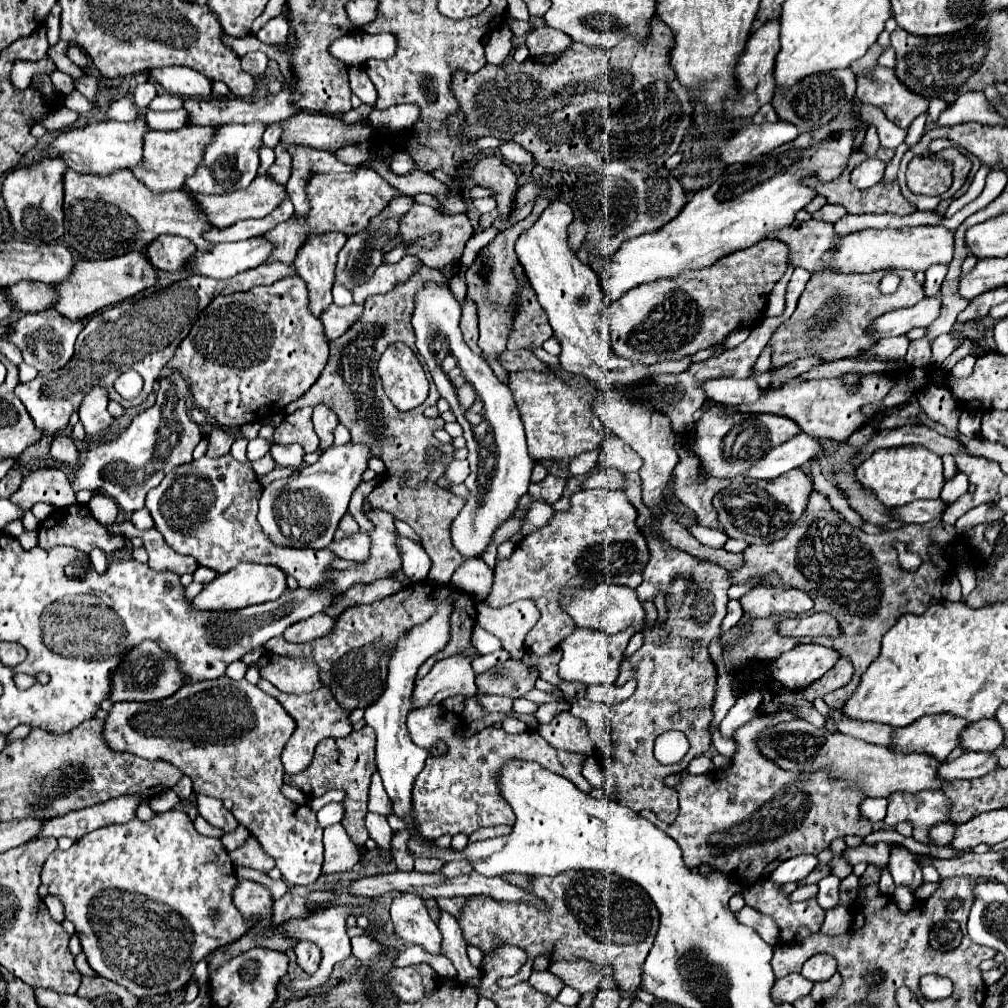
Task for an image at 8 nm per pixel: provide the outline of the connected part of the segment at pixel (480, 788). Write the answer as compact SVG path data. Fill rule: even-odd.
M425 706L409 712L407 728L413 742L425 750L437 742L447 746L445 754L427 756L425 768L413 786L417 824L423 836L429 836L431 840L437 840L443 834L455 836L459 832L469 836L481 826L515 824L515 812L509 802L505 802L497 786L501 768L511 760L537 762L545 770L571 780L579 790L591 792L591 784L587 784L585 776L581 774L585 756L549 746L549 742L543 740L543 736L535 730L527 730L523 734L507 734L501 728L487 726L485 730L473 734L469 740L463 740L463 728L453 732L453 712L445 710L443 706Z

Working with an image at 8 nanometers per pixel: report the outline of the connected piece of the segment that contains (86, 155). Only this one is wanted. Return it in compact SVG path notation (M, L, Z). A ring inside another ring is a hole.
M137 116L131 122L99 122L99 124L87 124L83 128L71 128L63 132L47 150L49 156L63 156L67 166L79 174L97 174L107 176L115 174L117 170L133 168L143 162L143 138L151 132L149 124L143 120L143 116Z

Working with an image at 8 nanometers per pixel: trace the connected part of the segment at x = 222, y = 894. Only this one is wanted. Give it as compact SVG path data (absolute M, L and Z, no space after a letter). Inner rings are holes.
M169 810L149 822L135 818L127 824L103 826L85 834L69 850L55 850L43 864L41 884L63 902L89 966L141 998L185 988L197 960L245 932L245 920L231 902L235 880L231 868L229 854L217 838L199 834L183 810ZM213 910L219 910L219 916L213 916Z

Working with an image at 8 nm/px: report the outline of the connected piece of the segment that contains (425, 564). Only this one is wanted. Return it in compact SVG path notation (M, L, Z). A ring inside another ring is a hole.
M397 534L397 546L399 546L399 552L401 552L405 576L409 576L413 582L425 580L427 572L431 568L431 560L429 560L427 552L423 550L423 546L413 542L411 538L403 538L399 534Z

